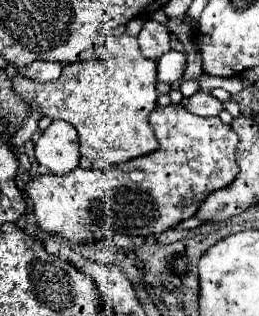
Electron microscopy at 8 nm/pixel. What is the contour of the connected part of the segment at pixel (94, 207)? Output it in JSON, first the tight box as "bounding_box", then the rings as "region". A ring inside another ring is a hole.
{"bounding_box":[27,104,239,242],"region":[[[169,104],[165,108],[157,106],[149,114],[149,124],[155,132],[155,138],[159,140],[159,150],[147,156],[129,160],[107,172],[75,168],[65,176],[53,176],[53,174],[35,176],[27,184],[27,194],[35,204],[35,216],[41,230],[63,236],[71,242],[93,242],[95,236],[111,238],[117,232],[125,236],[161,234],[169,228],[175,228],[179,222],[195,216],[195,212],[211,192],[225,188],[235,180],[239,170],[235,162],[235,146],[239,138],[229,124],[223,124],[219,118],[195,116],[187,112],[183,104]],[[129,176],[143,176],[143,180],[133,182]]]}

